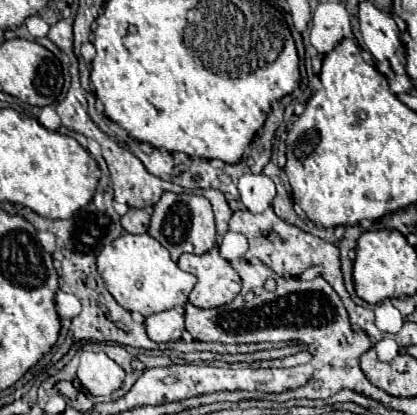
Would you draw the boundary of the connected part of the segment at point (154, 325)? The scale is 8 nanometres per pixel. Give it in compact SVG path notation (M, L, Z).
M180 308L164 310L158 314L152 314L144 320L146 334L154 342L172 342L180 340L184 332L184 312Z

